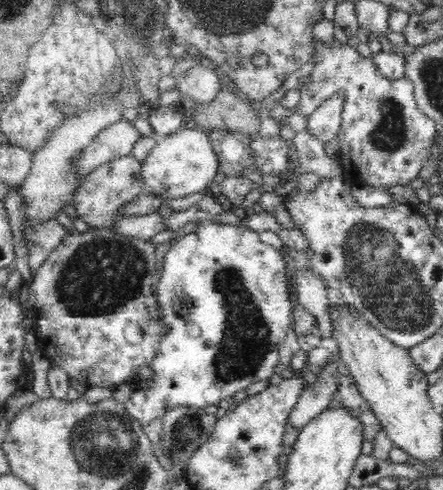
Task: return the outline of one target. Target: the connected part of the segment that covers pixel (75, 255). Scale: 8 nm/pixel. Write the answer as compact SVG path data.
M90 228L86 232L71 232L67 235L67 239L61 241L61 247L53 249L53 253L45 261L43 265L37 269L37 273L32 274L32 281L26 292L26 306L37 315L37 343L43 351L43 355L49 359L51 367L61 367L70 378L80 381L87 388L90 387L108 387L115 391L117 385L121 383L133 383L133 371L137 371L139 367L150 367L155 362L159 345L163 341L163 337L169 333L169 327L162 321L161 309L159 309L159 298L157 293L157 279L160 279L160 273L157 273L159 261L157 261L157 247L150 240L144 240L140 237L127 236L115 228Z

